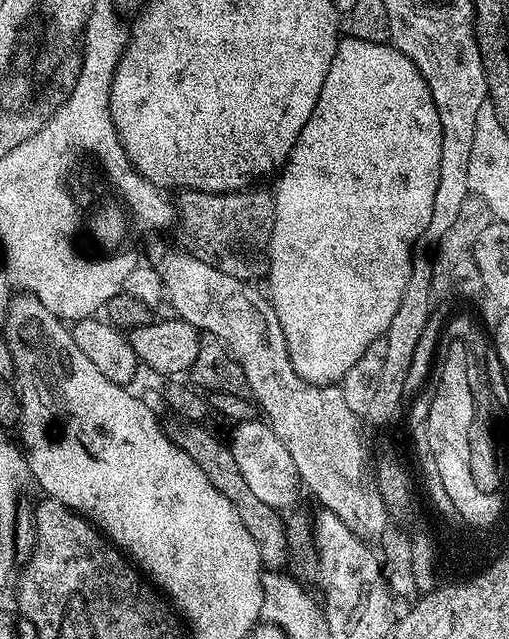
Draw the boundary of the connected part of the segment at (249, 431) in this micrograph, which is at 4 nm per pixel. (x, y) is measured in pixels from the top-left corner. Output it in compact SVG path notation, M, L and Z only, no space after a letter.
M263 419L240 421L234 429L235 434L229 437L229 448L233 459L237 459L245 487L257 495L261 503L269 503L269 507L280 511L290 510L296 504L295 496L301 493L301 482L297 467L293 467L293 459L289 451L285 451L281 439L273 435L270 425Z

